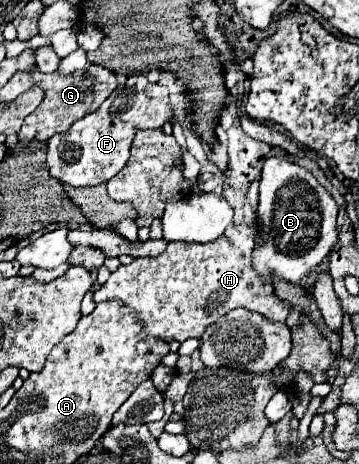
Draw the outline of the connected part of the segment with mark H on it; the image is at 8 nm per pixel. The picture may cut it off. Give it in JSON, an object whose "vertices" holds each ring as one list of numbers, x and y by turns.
{"vertices":[[231,224,229,234,219,236,215,242,207,242,207,244,169,242,163,254,155,258,151,256,135,258,131,264,119,266,119,270,113,272,111,278,95,292,95,302,105,302,113,298,123,300,125,306,139,312,143,320,143,336,157,336,167,342,171,340,185,342,187,338,201,338,201,332,205,332,209,324,213,324,219,316,227,314,233,308,255,310,263,316,269,316,269,320,285,322,289,314,289,306,253,270,251,258,253,258,253,248,257,244,259,244,259,232,253,230,249,224]]}

